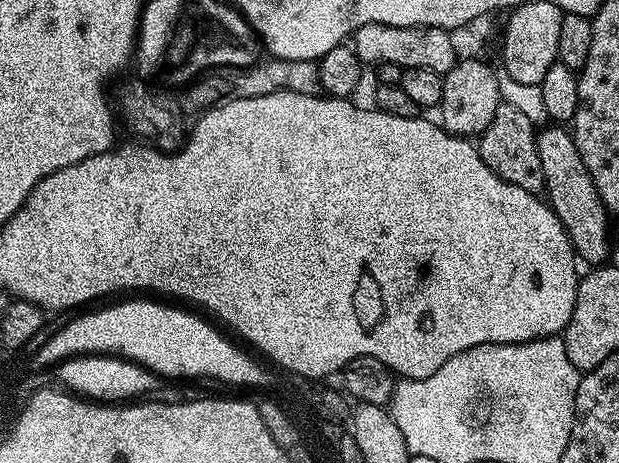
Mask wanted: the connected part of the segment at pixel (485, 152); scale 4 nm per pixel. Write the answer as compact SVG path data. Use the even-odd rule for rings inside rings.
M502 102L499 109L495 109L495 117L491 117L491 125L487 125L475 146L485 164L499 178L505 179L511 185L519 185L519 189L527 189L527 193L541 195L545 189L545 178L543 161L539 161L537 133L538 128L522 110Z

